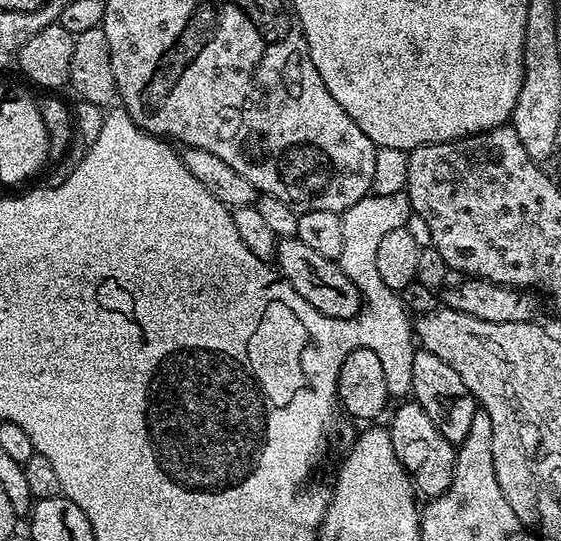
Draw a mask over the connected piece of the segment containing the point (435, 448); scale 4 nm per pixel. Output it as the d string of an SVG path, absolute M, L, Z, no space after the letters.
M407 399L394 414L392 413L389 414L391 417L388 422L392 451L396 451L396 459L400 459L415 490L426 499L444 495L444 491L448 491L448 487L452 487L456 446L448 439L444 439L444 435L440 435L440 431L436 431L436 423L432 423L432 419L428 419L424 407L420 407L417 401Z

